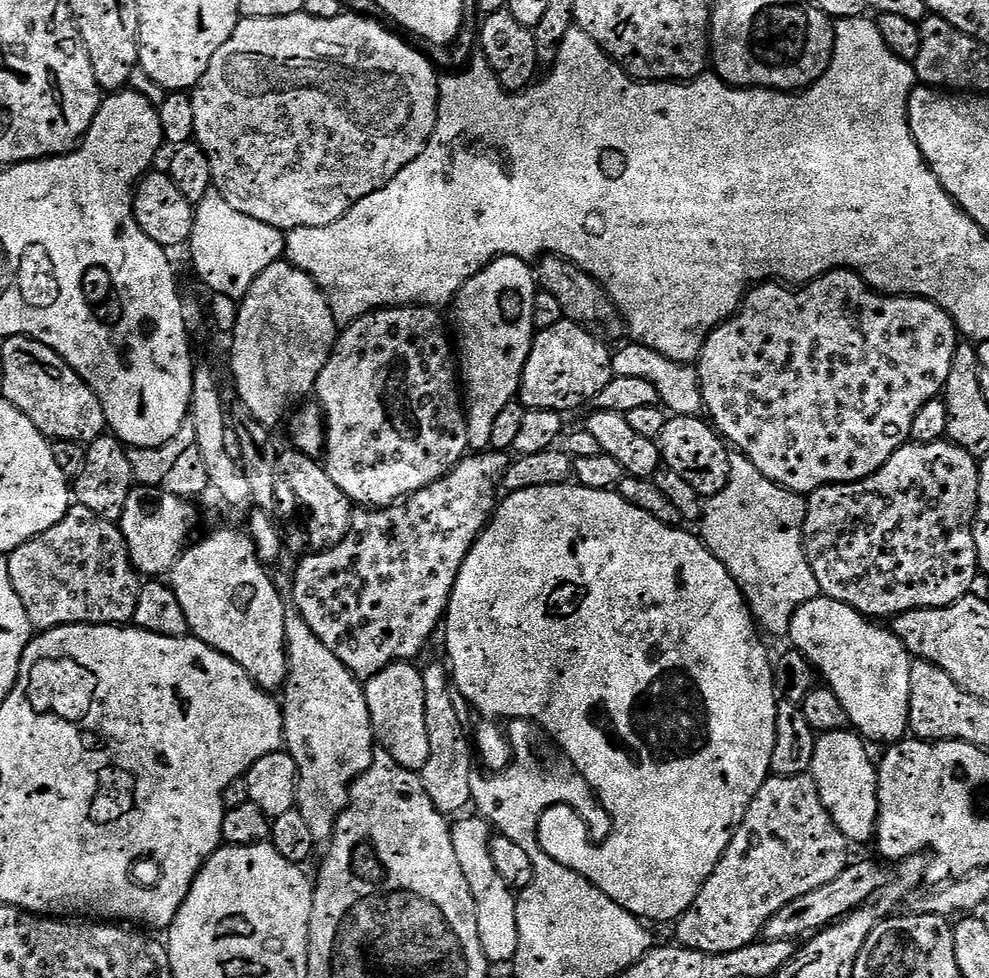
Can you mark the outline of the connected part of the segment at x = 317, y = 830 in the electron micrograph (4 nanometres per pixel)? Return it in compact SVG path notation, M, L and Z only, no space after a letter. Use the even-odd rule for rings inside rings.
M295 606L285 607L286 650L288 651L288 677L282 689L282 711L284 714L284 744L298 766L298 786L296 787L296 807L306 818L314 838L327 842L337 818L348 804L348 789L370 766L374 751L374 737L370 710L366 706L364 684L318 642L318 634L306 626L306 618Z

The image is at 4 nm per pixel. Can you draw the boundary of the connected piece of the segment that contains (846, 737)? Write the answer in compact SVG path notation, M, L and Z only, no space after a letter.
M841 730L817 735L810 775L818 786L822 806L838 830L853 845L864 844L876 834L878 818L878 768L868 757L869 745L855 731Z

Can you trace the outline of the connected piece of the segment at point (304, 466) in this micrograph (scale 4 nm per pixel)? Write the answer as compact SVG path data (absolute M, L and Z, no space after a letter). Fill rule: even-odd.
M286 450L280 452L278 458L279 479L285 480L294 490L298 498L300 508L308 511L308 532L306 531L306 540L313 549L323 550L333 548L350 530L352 513L354 505L338 486L330 479L330 474L325 470L323 463L315 456L307 456L295 450Z

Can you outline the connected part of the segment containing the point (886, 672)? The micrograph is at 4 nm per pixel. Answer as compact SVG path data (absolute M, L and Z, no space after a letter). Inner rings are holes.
M828 596L804 603L791 619L789 641L803 653L822 677L823 683L842 702L849 725L865 741L899 742L909 735L910 670L913 657L887 628L879 628L858 610Z

